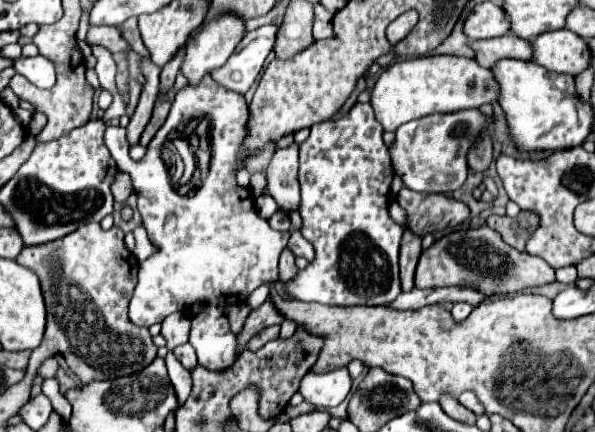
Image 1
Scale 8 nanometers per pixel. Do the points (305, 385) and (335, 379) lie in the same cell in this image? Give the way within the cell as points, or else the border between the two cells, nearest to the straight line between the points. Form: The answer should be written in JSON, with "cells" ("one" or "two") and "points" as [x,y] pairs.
{"cells":"one","points":[[320,383]]}

